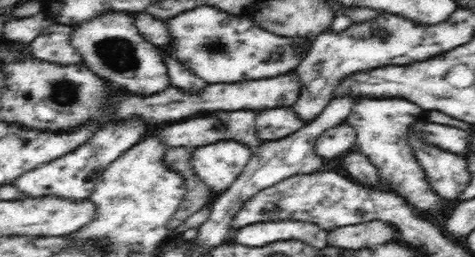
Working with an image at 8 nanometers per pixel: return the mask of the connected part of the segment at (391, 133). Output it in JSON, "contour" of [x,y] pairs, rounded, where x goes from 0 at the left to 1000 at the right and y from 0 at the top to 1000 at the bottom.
{"contour":[[[758,374],[749,393],[728,471],[735,490],[747,498],[749,572],[789,642],[798,669],[800,708],[819,739],[853,767],[861,782],[861,798],[869,798],[882,821],[916,829],[920,813],[928,813],[941,782],[924,774],[909,739],[903,700],[899,700],[899,677],[872,607],[859,553],[859,494],[899,455],[893,424],[865,389],[842,377]]]}

